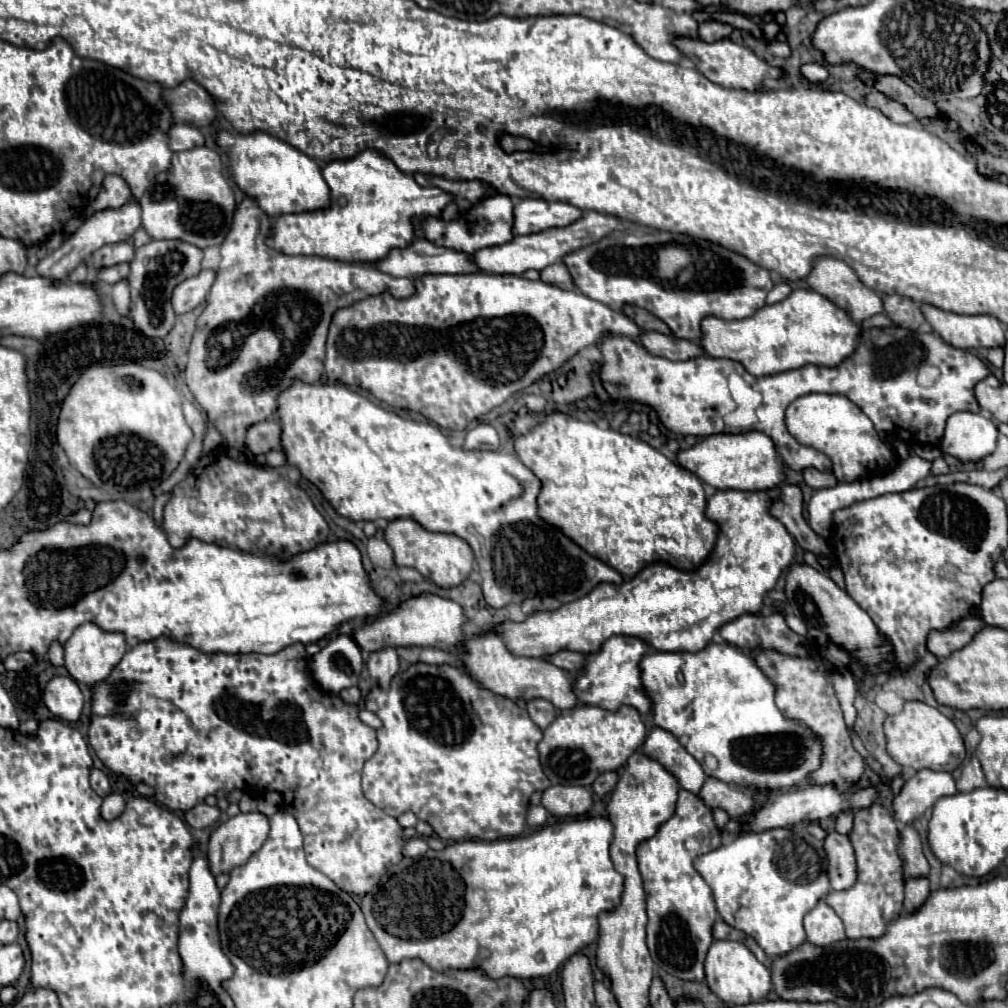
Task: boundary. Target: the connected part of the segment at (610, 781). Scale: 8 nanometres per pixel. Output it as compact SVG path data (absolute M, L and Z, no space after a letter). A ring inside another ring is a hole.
M604 772L604 774L600 774L598 780L592 784L592 792L598 794L598 796L604 796L604 794L610 792L610 788L614 790L616 782L618 782L618 774L616 774L616 772Z

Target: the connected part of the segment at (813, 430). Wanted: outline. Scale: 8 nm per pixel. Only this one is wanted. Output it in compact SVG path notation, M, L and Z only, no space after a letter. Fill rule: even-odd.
M810 394L794 400L786 410L788 432L806 446L812 446L832 460L832 472L840 482L854 482L858 478L872 478L892 470L892 452L878 450L880 438L870 418L852 404L846 396L838 394Z

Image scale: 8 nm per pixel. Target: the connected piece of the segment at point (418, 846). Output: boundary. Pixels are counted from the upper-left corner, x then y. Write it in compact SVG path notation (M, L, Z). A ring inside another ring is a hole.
M416 838L416 840L410 840L410 842L406 844L406 848L404 848L404 854L412 858L412 856L422 856L426 850L428 850L428 844L426 844L426 840L422 840L422 838Z

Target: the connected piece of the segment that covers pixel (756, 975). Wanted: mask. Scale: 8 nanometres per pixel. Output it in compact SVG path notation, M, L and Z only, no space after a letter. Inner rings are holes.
M714 940L706 956L706 982L710 990L726 1004L750 1004L760 1002L772 992L770 970L762 966L756 956L742 944L732 940Z

